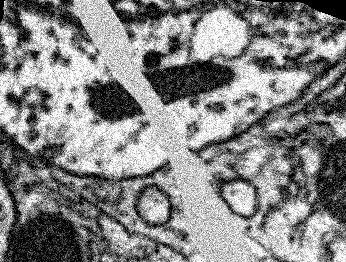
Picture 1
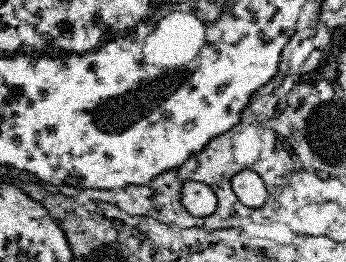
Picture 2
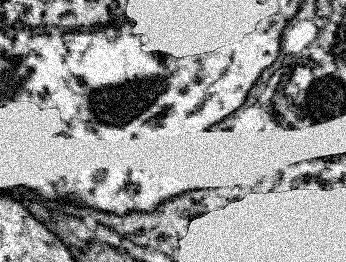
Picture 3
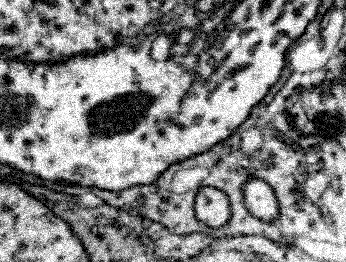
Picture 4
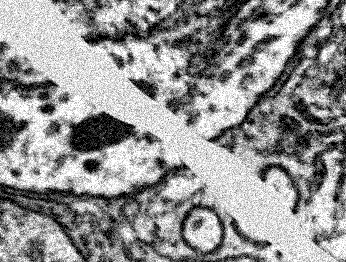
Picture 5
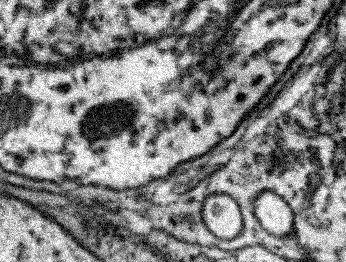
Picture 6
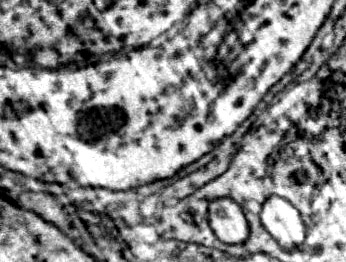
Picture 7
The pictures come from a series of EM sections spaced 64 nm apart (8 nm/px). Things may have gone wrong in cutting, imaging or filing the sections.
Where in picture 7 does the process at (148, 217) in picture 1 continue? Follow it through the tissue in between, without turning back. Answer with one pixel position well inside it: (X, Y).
(227, 219)

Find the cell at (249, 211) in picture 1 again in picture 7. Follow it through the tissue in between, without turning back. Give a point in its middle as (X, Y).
(279, 217)

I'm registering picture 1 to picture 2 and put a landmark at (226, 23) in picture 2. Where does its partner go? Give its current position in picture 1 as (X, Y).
(271, 38)

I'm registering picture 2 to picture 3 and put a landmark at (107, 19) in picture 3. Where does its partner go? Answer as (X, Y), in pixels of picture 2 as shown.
(109, 40)

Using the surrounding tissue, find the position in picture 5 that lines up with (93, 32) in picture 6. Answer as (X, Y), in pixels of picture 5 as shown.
(106, 16)

